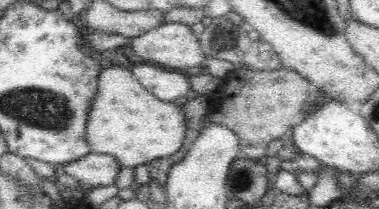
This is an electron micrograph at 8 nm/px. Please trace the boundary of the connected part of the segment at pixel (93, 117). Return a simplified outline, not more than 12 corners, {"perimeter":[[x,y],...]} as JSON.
{"perimeter":[[103,68],[87,110],[91,153],[121,168],[169,157],[183,111],[131,68]]}

